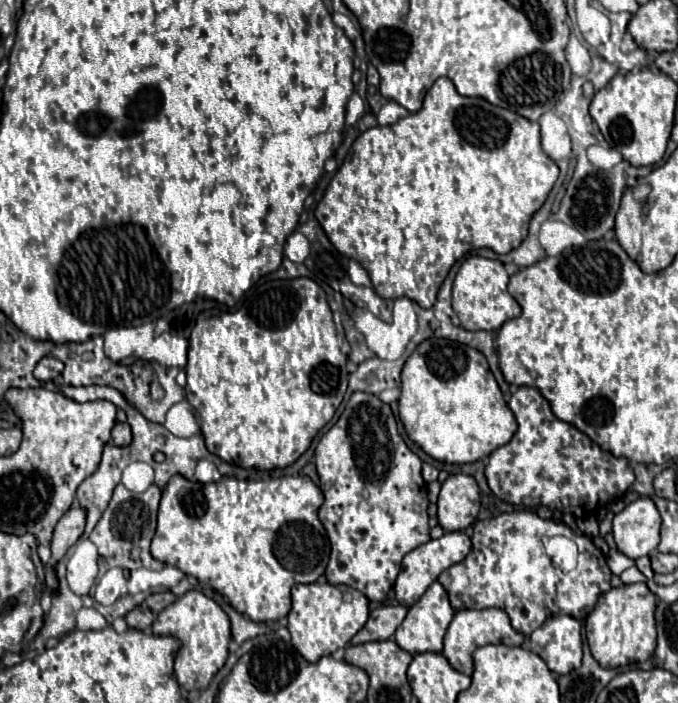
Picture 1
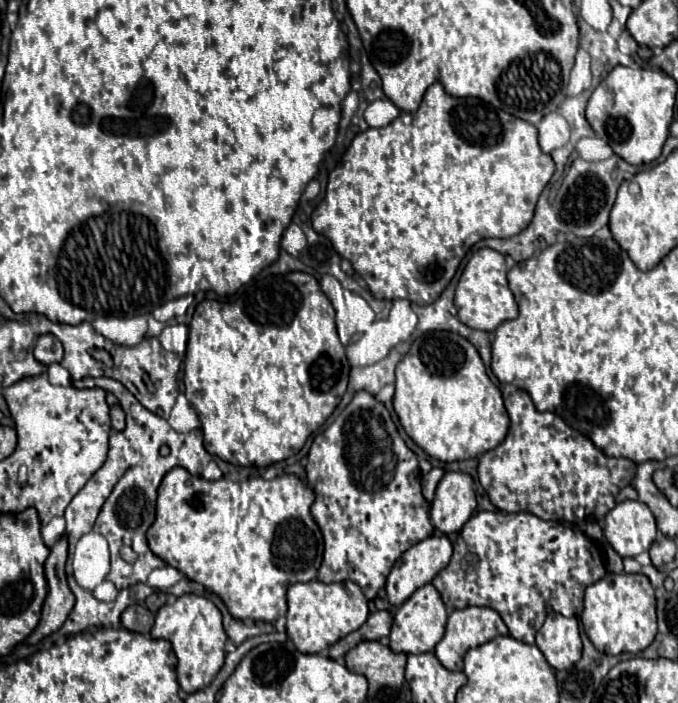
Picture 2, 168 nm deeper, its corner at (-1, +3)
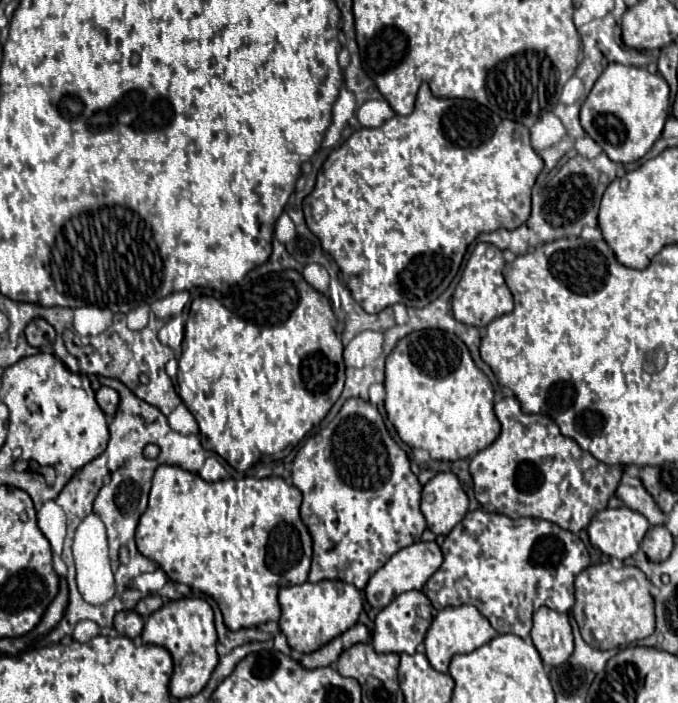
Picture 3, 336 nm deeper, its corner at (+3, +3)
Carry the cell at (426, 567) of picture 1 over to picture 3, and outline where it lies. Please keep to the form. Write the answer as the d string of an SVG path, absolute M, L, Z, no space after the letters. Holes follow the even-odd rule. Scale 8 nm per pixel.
M419 541L419 543L413 543L405 549L401 549L399 553L395 553L367 583L365 587L365 597L369 601L371 607L377 607L377 609L383 609L387 607L397 595L405 593L405 591L413 591L413 589L423 589L423 585L427 583L427 579L441 567L443 563L443 553L439 549L439 545L435 541Z

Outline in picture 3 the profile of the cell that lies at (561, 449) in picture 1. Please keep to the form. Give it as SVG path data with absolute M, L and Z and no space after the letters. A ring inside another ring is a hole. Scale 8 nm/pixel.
M515 397L495 403L495 415L501 423L499 439L479 451L469 463L475 497L481 507L507 517L547 519L571 533L585 529L591 517L607 507L609 497L619 485L623 467L597 461L577 441L563 437L551 417L523 413Z

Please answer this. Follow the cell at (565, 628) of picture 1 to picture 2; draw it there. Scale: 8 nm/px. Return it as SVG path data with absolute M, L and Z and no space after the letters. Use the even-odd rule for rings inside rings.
M549 613L543 627L537 631L537 647L553 669L561 671L573 667L581 657L577 619L563 617L561 613Z

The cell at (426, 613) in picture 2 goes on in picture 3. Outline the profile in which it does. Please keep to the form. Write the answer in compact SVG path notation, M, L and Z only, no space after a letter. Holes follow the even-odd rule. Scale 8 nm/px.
M407 591L399 597L395 597L385 609L379 611L379 615L373 621L371 629L371 643L377 653L409 653L413 655L417 647L423 643L425 633L435 619L437 611L431 605L431 601L421 591Z

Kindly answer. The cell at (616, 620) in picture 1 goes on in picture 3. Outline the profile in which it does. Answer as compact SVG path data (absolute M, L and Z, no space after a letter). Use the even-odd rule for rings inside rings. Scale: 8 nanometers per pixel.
M593 563L587 569L583 569L575 577L575 605L573 605L573 617L579 625L581 637L585 643L589 643L595 649L615 649L621 645L629 645L633 641L645 639L655 631L655 611L653 611L653 597L649 593L651 581L647 581L645 573L637 567L613 567L611 563Z

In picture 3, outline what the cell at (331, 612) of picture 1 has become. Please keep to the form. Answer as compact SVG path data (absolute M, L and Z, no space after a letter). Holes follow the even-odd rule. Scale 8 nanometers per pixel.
M325 579L319 583L307 581L293 587L281 587L279 605L281 605L279 627L285 633L289 647L297 653L313 653L321 649L327 641L345 633L357 623L363 611L363 597L353 585L345 581Z

